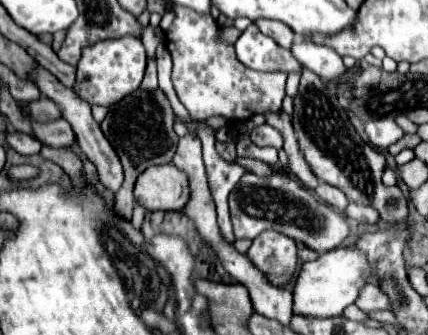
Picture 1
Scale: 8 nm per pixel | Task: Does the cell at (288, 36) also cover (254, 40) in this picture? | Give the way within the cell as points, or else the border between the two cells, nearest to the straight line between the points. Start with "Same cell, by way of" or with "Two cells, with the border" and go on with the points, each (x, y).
Two cells, with the border (254, 22), (254, 25), (256, 25), (256, 27), (264, 35), (271, 37), (278, 45), (280, 45), (280, 47), (290, 50)

